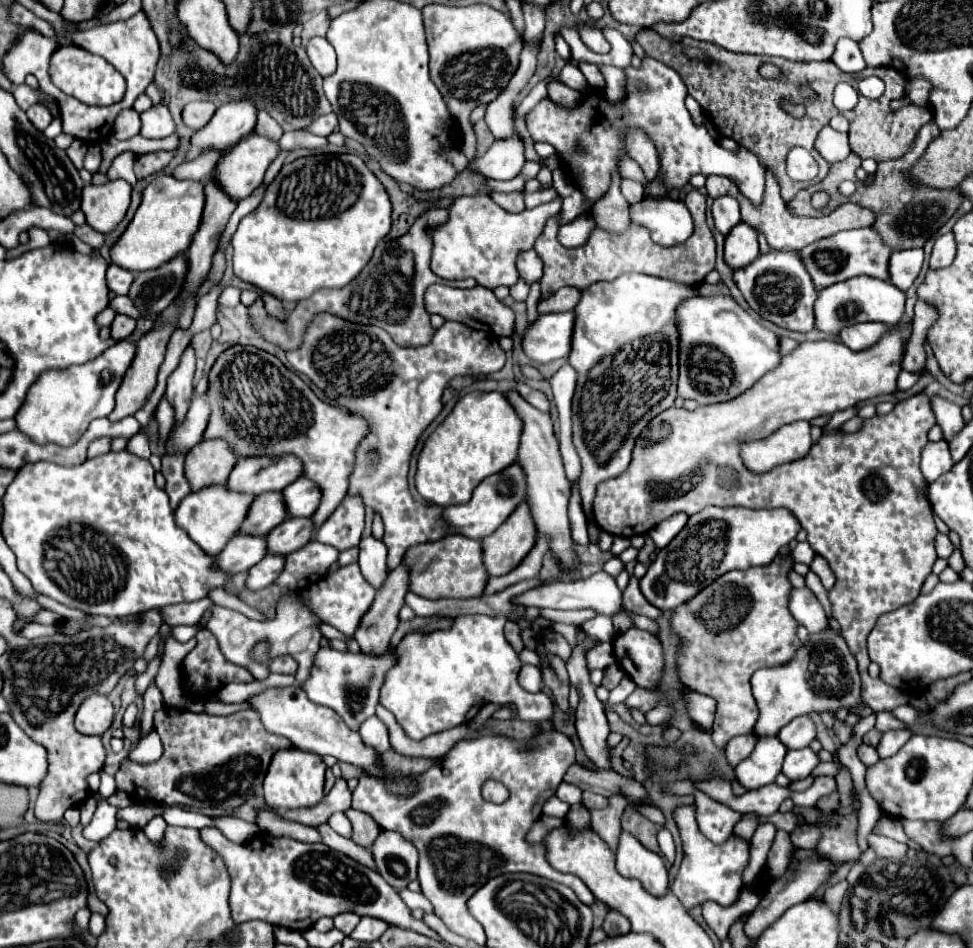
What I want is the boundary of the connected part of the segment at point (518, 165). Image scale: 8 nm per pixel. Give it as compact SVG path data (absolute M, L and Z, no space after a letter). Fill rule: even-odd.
M514 134L504 140L494 140L486 154L478 162L474 162L474 168L484 178L512 180L514 176L520 174L524 162L526 162L524 140L518 134Z

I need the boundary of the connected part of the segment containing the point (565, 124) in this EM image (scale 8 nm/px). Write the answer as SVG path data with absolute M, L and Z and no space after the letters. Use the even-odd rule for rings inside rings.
M644 56L638 68L624 68L626 74L626 94L618 102L608 102L602 94L590 94L576 106L560 106L550 98L542 98L528 114L526 128L534 142L548 142L556 148L560 158L560 166L564 176L572 180L584 198L594 206L600 198L606 196L612 176L620 172L618 164L626 152L626 134L634 128L642 128L648 138L654 142L660 170L658 178L662 180L666 192L682 190L694 174L718 174L718 176L734 176L740 192L752 200L754 206L762 204L764 186L766 186L766 168L758 162L758 158L740 148L738 154L724 150L704 126L696 126L684 106L688 96L686 84L680 74L670 66ZM638 84L644 84L646 90L638 90Z

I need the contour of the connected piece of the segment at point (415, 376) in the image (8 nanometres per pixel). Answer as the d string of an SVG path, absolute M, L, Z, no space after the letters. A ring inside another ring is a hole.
M316 314L308 324L302 346L286 352L296 372L308 376L324 396L338 408L362 416L368 422L368 434L356 448L356 464L350 474L350 494L362 494L364 504L374 508L384 520L384 544L388 548L388 566L394 570L408 546L434 542L448 534L448 522L442 520L442 506L416 504L408 492L408 466L412 450L426 426L442 410L442 392L454 376L492 374L504 366L504 350L494 334L474 330L456 320L446 320L426 346L398 346L392 336L378 326L356 324L336 314ZM376 448L380 462L374 468L366 464L366 452Z

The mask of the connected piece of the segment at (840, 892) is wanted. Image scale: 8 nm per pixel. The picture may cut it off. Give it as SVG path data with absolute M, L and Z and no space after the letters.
M842 880L842 882L838 882L836 886L832 886L832 888L826 890L826 894L824 894L824 904L826 904L830 910L834 910L834 914L840 914L840 906L842 906L842 898L844 898L846 890L848 890L846 880Z

